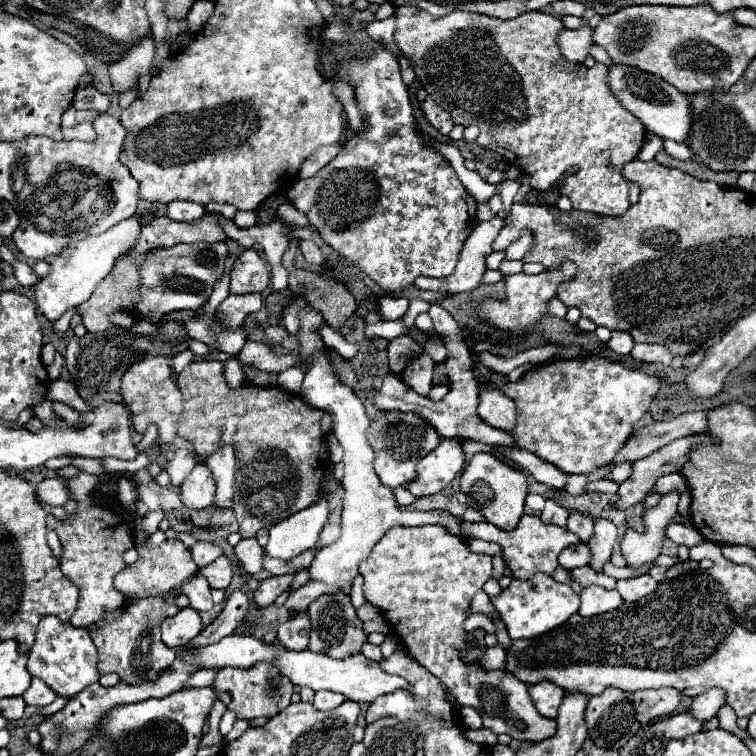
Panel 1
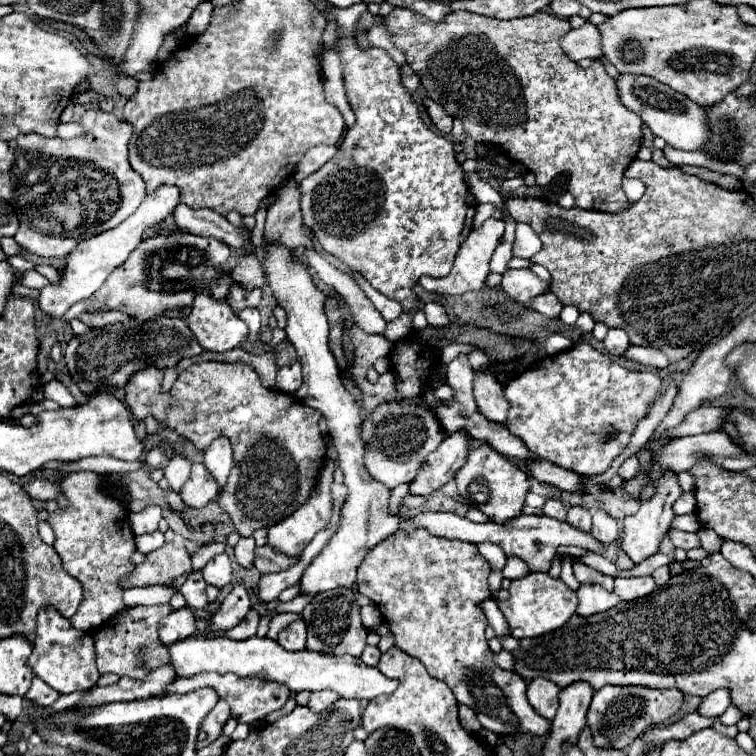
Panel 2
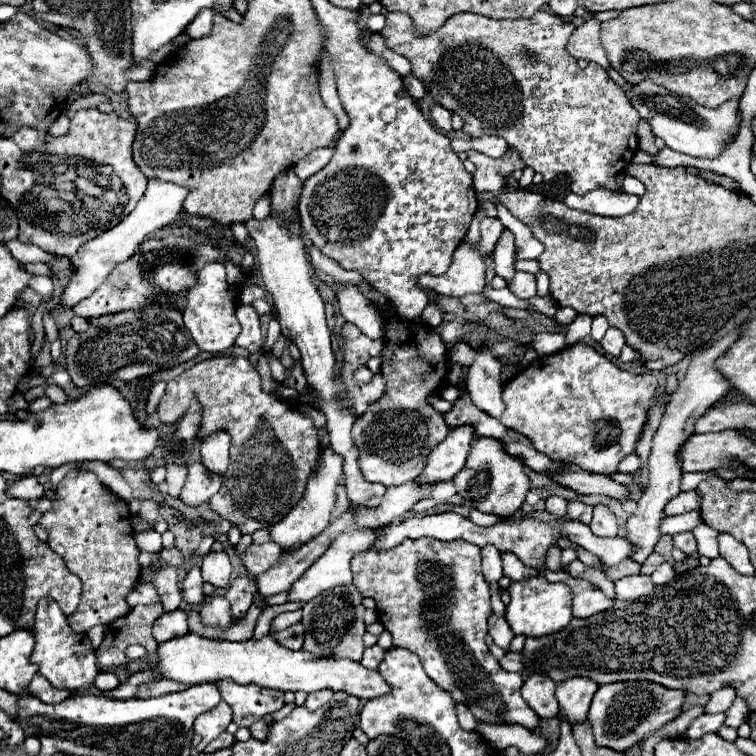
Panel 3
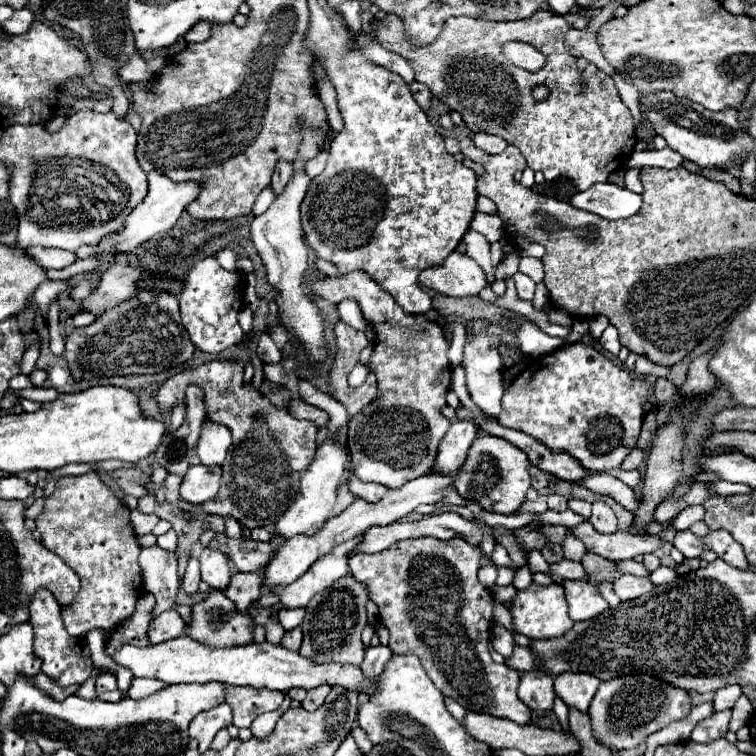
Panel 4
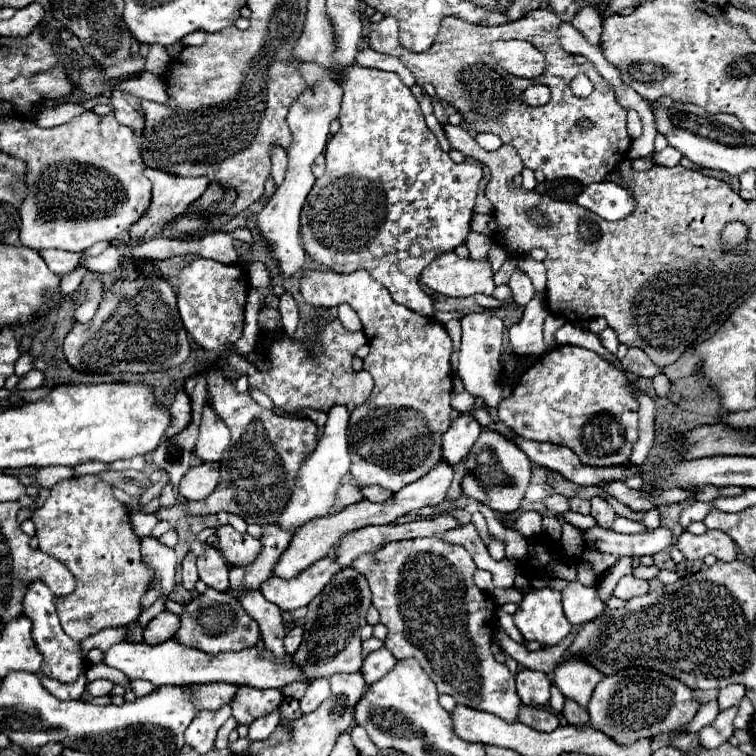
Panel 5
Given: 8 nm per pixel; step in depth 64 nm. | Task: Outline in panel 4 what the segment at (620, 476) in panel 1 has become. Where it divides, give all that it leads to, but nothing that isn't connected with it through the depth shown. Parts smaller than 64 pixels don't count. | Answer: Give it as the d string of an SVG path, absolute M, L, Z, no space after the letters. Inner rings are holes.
M636 446L636 448L632 448L632 452L626 456L626 460L624 460L624 464L622 464L620 468L622 468L622 470L638 470L644 460L646 460L646 452Z

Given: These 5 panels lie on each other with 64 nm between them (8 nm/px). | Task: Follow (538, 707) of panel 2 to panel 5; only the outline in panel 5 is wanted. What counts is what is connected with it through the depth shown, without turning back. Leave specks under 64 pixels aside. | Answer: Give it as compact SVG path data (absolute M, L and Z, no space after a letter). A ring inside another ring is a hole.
M522 668L516 674L516 690L524 704L546 706L550 700L550 678L544 672Z

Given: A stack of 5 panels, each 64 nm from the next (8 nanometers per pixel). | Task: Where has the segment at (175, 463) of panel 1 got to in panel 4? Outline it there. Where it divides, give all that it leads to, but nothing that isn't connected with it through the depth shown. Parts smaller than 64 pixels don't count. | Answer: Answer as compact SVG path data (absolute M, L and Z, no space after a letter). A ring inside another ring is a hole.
M168 474L166 482L164 482L164 494L166 494L166 502L178 502L178 500L180 500L180 496L178 496L180 482L182 482L182 478Z

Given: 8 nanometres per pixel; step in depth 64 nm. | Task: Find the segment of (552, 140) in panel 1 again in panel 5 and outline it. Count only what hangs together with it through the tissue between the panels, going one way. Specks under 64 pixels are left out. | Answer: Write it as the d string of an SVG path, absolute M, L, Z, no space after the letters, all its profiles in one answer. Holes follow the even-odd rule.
M542 8L528 12L528 16L524 16L522 20L488 28L448 16L442 20L438 40L434 40L430 50L414 54L400 46L398 22L392 18L384 18L378 24L370 24L368 44L372 50L398 56L402 64L414 74L416 84L432 84L436 96L454 106L474 132L492 132L498 134L504 144L512 144L526 168L542 170L548 180L574 178L582 184L602 182L608 172L612 172L620 162L626 160L630 148L630 136L626 132L626 110L618 106L614 92L600 78L590 62L578 66L572 62L572 54L560 48L556 36L560 22L562 20L556 12ZM510 38L526 40L540 52L544 52L546 70L538 80L534 80L534 84L544 84L550 88L552 98L548 104L538 108L520 104L518 96L530 86L530 80L502 74L490 60L490 42ZM576 74L586 74L594 84L594 90L588 98L576 98L572 94L570 82ZM578 118L592 120L594 128L590 132L580 132L576 128Z

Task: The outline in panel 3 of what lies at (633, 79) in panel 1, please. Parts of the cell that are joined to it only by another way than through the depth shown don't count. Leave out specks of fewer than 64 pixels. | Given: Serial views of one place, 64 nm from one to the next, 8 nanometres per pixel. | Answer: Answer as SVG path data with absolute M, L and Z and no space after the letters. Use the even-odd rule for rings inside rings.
M644 80L634 86L634 90L628 94L632 106L638 110L638 114L652 126L652 132L666 142L668 148L694 156L694 158L718 158L728 144L732 144L738 136L738 104L736 100L724 102L720 108L710 110L686 96L678 96L668 92L662 86L650 84L650 80Z

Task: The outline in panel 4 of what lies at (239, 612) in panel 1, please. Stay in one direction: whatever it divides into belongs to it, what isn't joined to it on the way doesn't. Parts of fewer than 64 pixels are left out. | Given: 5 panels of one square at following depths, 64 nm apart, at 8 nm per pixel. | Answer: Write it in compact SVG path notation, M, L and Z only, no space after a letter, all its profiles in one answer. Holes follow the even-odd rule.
M264 568L260 572L236 572L224 590L226 596L236 604L238 610L246 610L248 604L256 602L266 590L264 590Z

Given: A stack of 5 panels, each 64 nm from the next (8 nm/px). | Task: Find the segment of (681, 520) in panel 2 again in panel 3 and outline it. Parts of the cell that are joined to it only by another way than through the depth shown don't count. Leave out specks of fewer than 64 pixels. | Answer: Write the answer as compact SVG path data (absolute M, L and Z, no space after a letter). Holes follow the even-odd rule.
M692 510L692 512L680 514L680 516L666 518L666 520L660 524L660 532L662 532L662 534L676 534L676 532L686 532L686 530L692 530L694 526L698 526L700 522L702 522L700 510Z

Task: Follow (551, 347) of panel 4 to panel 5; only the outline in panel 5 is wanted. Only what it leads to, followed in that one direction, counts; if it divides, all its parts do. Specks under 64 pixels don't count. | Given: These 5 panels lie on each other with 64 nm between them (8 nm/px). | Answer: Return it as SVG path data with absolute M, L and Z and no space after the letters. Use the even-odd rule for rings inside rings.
M534 296L522 312L522 318L518 324L510 326L508 338L512 352L518 356L540 356L544 352L544 338L542 338L542 326L544 318L548 316L546 300L542 296Z

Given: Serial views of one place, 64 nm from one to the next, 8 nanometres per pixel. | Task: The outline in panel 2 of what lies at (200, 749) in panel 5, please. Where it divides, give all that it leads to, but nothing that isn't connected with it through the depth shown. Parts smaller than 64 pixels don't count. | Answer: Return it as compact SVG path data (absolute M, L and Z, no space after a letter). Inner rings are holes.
M218 700L218 704L212 708L212 712L204 718L204 722L202 722L202 726L200 726L202 732L206 734L206 742L200 742L198 748L214 742L214 740L222 734L222 728L224 728L224 724L226 724L228 718L230 718L230 708L228 708L228 704L226 704L224 700Z

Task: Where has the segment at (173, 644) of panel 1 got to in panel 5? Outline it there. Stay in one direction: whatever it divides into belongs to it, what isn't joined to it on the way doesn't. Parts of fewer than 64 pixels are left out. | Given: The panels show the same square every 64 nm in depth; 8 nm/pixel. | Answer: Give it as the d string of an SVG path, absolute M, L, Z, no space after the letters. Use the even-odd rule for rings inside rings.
M164 610L148 622L142 636L144 636L144 642L148 644L162 644L164 640L172 638L176 630L178 630L178 616Z

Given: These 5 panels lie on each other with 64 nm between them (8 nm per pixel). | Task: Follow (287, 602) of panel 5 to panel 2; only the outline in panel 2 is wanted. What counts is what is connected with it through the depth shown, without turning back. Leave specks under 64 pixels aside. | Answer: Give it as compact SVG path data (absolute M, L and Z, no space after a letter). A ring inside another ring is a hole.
M264 242L264 272L266 282L278 302L280 308L286 310L288 324L284 328L288 340L294 344L296 354L302 362L304 372L304 384L296 390L296 398L310 406L326 418L328 434L332 436L332 442L338 452L338 466L344 472L344 484L348 488L346 504L342 506L342 522L336 532L336 536L328 542L328 546L320 552L320 556L314 558L314 562L304 570L304 576L300 580L300 594L316 596L318 592L332 590L332 588L352 588L356 582L356 568L378 542L388 538L392 532L398 530L400 518L388 514L388 494L390 490L372 480L364 468L364 444L360 440L358 428L362 420L366 418L366 412L362 412L362 406L346 392L340 370L336 366L336 360L328 346L328 322L324 314L324 300L326 296L314 286L308 266L296 256L294 248L288 248L284 244L266 244Z

